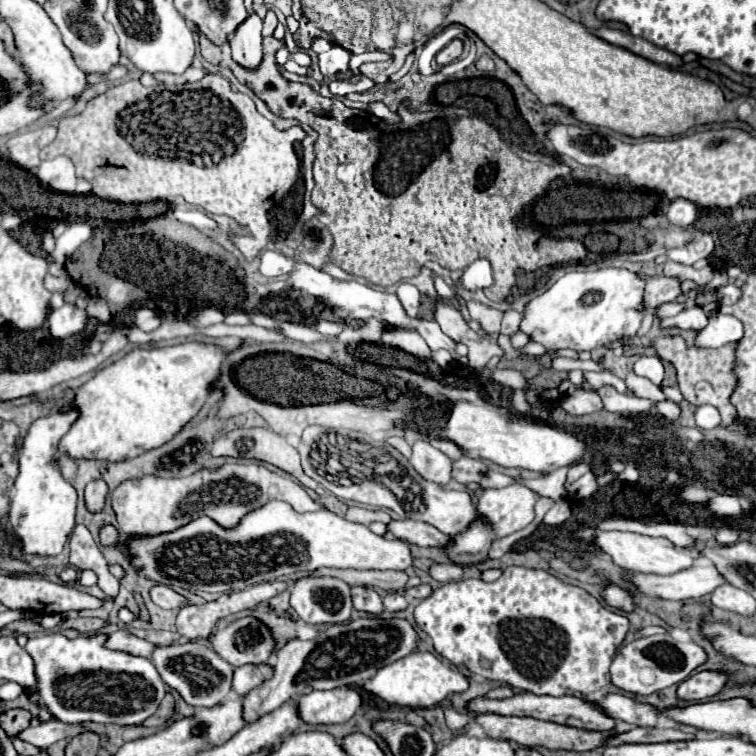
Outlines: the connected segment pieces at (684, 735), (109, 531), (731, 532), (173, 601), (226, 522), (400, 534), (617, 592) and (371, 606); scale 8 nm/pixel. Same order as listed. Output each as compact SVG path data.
M660 716L655 727L633 727L631 731L623 731L617 735L611 735L605 745L621 745L621 743L663 743L663 741L687 741L693 739L695 733L689 729L671 727L671 721Z
M103 527L101 529L101 543L103 545L119 545L121 541L117 539L117 535L119 535L119 531L115 527Z
M721 527L721 529L717 531L717 541L719 541L721 545L731 545L731 543L737 541L737 531L735 531L735 529L729 529L729 527Z
M159 583L151 587L151 599L153 599L153 603L157 603L163 609L179 609L179 607L187 605L187 597L185 595L173 591L171 587L159 585Z
M223 465L221 469L197 471L189 477L143 477L121 483L111 493L111 505L117 515L117 527L125 535L125 539L135 537L155 537L163 533L171 533L199 517L209 517L223 529L233 529L241 523L241 519L263 507L271 499L279 499L289 503L297 513L317 511L323 505L315 503L307 491L293 479L285 479L263 465Z
M393 519L391 523L387 523L387 531L395 535L397 539L403 539L419 547L447 547L449 545L447 535L443 535L429 523L421 523L413 519Z
M609 585L609 587L603 587L603 595L605 595L605 601L609 607L615 607L615 609L621 609L621 611L633 611L635 605L629 597L629 591L625 589L619 589L615 585Z
M361 585L351 587L351 597L353 597L353 607L357 611L367 611L367 613L373 613L373 615L379 615L383 611L381 597L371 587L361 587Z

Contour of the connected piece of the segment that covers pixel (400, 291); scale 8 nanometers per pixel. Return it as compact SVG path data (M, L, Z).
M401 283L397 287L397 297L399 297L401 305L405 307L407 315L409 317L417 317L417 309L421 305L421 293L419 293L419 289L415 285L411 285L411 283Z

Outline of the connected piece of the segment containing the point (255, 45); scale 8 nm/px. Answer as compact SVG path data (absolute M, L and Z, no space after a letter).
M249 13L245 21L237 25L237 29L231 35L231 51L233 59L251 69L259 65L259 59L263 57L261 51L261 17L257 13Z

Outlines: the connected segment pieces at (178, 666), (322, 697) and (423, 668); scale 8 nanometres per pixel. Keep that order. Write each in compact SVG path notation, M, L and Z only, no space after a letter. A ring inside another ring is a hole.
M203 641L155 645L151 661L163 677L163 681L169 687L173 687L191 707L215 707L231 691L233 667L225 659L221 659L213 649L209 649Z
M355 689L311 691L299 699L299 715L305 723L345 723L349 721L363 699Z
M415 651L391 665L381 667L367 683L363 683L361 687L371 693L381 697L387 703L393 705L401 705L401 707L435 707L437 703L441 703L445 697L449 697L451 693L459 693L465 691L469 685L467 677L459 671L453 671L451 667L447 667L439 657L435 657L433 653L423 653L423 651Z

